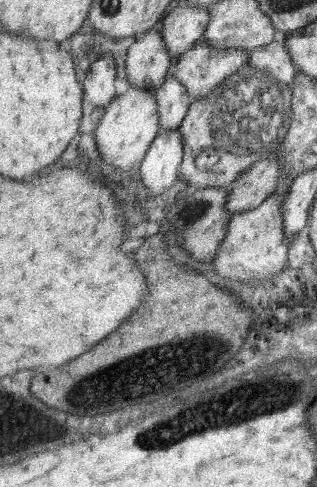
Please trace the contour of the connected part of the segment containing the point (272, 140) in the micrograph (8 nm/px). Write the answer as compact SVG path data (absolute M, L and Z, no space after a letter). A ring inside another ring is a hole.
M247 64L237 74L230 76L221 87L215 88L215 92L205 96L205 99L195 100L180 127L185 144L180 180L195 185L195 189L231 186L232 181L239 179L247 169L255 167L259 160L275 157L280 144L287 139L287 132L291 131L291 123L295 123L294 98L295 88L291 88L291 84L281 83L259 68L251 68ZM213 124L229 124L229 128L219 128L225 130L229 142L219 146L222 156L219 172L201 172L195 166L195 158L203 148L213 144ZM233 170L235 174L231 174Z

